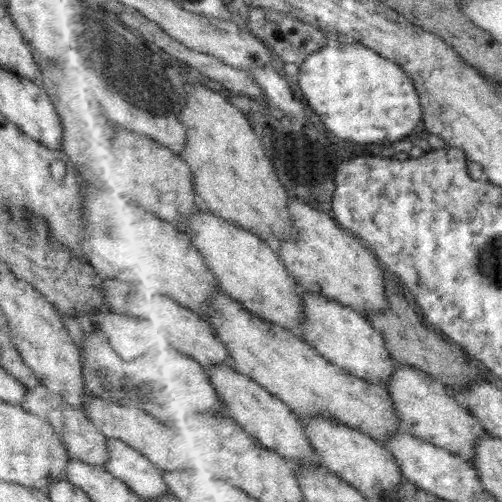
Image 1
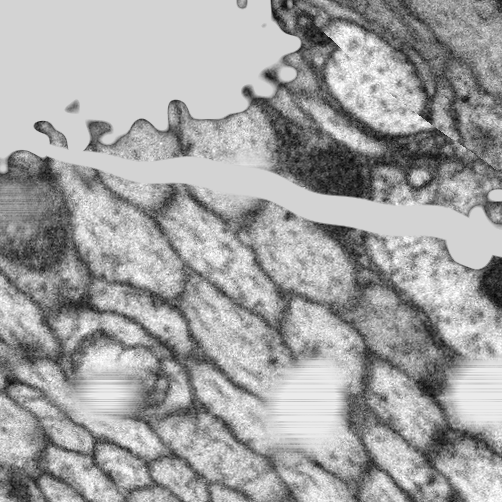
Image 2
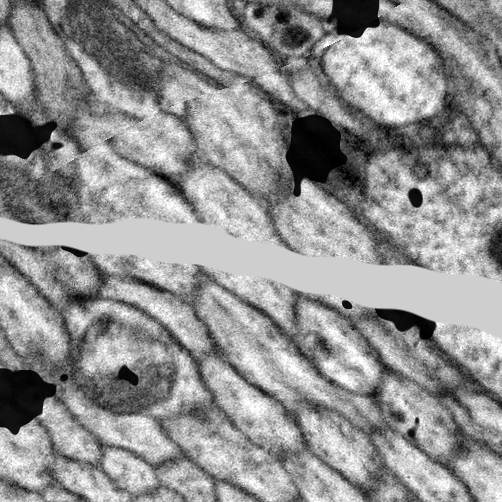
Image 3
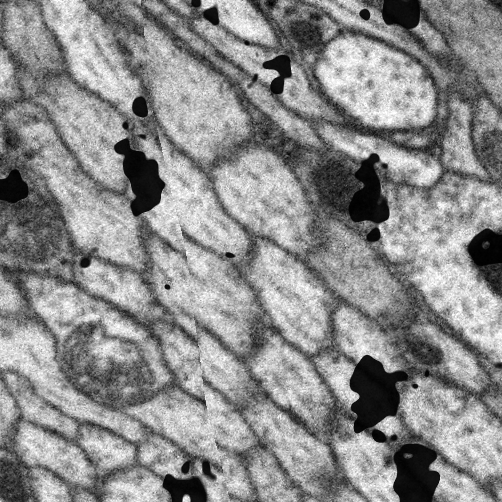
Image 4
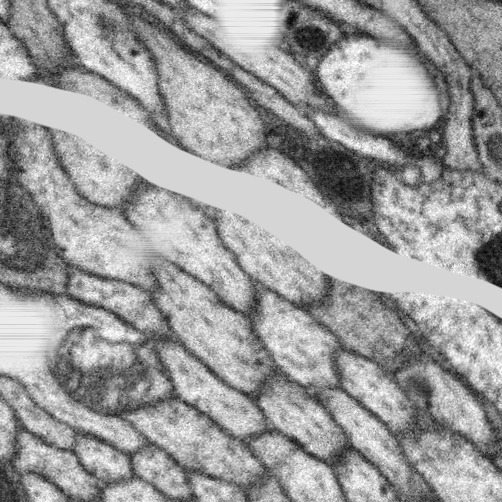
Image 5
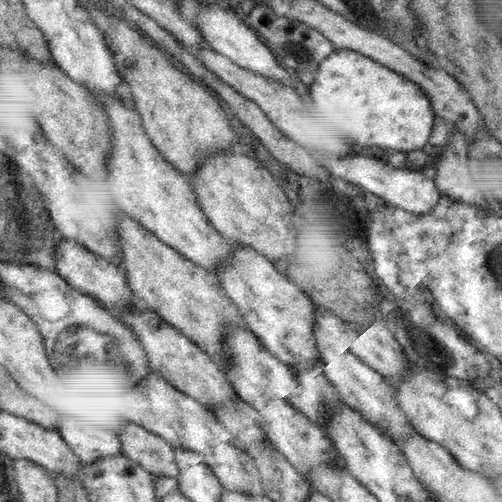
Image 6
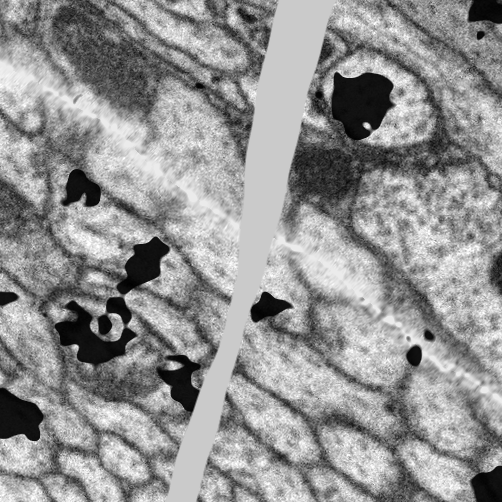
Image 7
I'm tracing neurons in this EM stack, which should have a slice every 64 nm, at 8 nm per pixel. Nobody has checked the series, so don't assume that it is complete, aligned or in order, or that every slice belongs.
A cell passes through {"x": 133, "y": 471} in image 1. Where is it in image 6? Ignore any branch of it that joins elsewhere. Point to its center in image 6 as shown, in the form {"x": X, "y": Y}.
{"x": 92, "y": 442}

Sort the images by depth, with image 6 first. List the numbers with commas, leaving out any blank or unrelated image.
6, 4, 5, 2, 3, 7, 1

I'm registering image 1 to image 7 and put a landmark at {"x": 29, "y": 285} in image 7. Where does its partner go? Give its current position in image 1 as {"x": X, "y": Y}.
{"x": 50, "y": 295}

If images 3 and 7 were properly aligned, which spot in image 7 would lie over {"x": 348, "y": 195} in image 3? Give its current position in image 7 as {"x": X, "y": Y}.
{"x": 344, "y": 211}

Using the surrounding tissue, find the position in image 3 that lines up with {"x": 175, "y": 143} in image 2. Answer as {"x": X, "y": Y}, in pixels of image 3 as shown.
{"x": 179, "y": 124}

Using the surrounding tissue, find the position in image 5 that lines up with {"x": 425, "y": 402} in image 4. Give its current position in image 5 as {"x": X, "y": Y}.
{"x": 418, "y": 436}

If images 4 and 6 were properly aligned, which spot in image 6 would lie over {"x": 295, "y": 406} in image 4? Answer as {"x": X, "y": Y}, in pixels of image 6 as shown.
{"x": 308, "y": 410}

